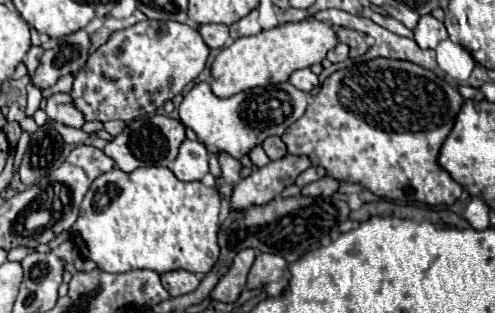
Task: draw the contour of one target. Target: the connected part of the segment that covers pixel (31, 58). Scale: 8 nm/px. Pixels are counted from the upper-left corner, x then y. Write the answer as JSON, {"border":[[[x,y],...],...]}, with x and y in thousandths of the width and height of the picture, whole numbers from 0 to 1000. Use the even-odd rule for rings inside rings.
{"border":[[[65,147],[65,153],[57,160],[57,173],[48,179],[48,204],[57,211],[57,230],[61,230],[61,243],[65,243],[65,236],[73,230],[73,217],[77,217],[81,173],[89,173],[89,160],[85,160],[81,147]]]}

